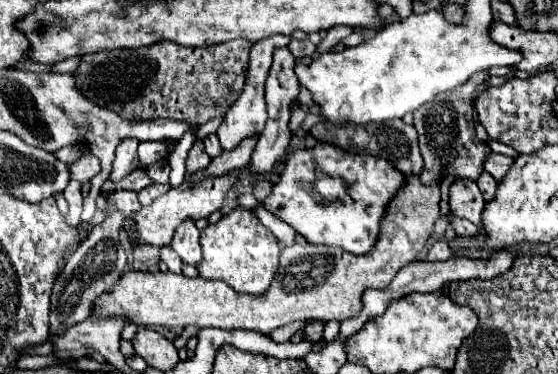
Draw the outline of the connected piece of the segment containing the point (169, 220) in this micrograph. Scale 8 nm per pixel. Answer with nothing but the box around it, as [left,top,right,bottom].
[134,172,240,248]

